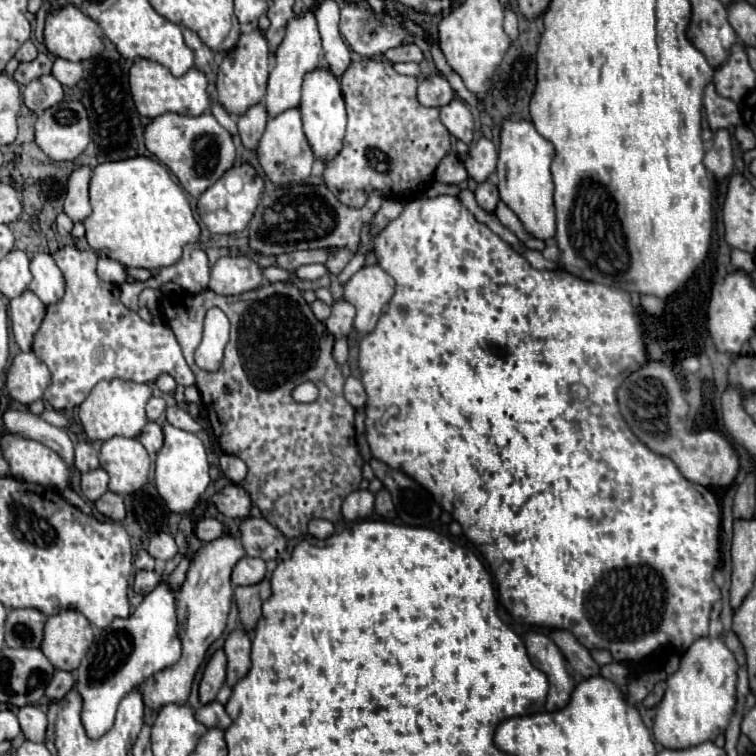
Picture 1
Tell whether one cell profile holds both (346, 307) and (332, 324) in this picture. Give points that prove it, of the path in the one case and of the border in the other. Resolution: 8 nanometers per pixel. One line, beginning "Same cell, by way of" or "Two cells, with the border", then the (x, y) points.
Same cell, by way of (340, 316)

